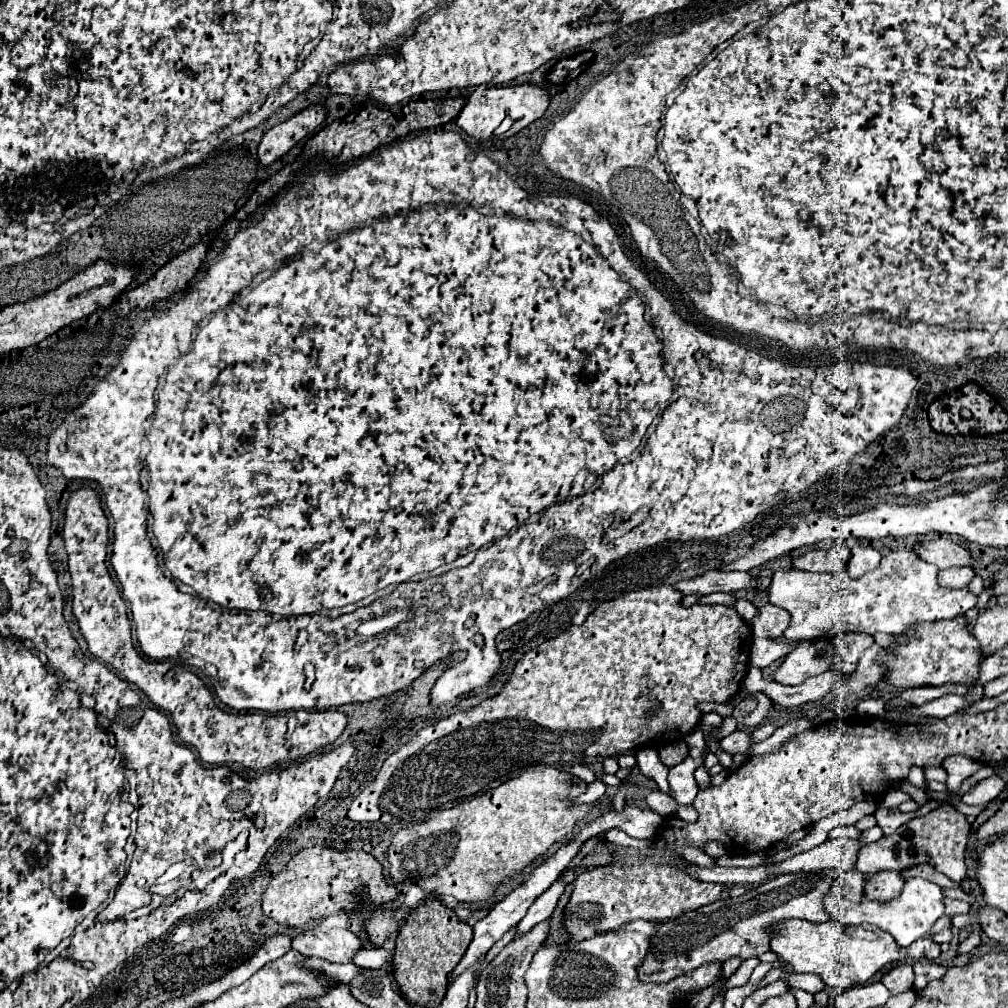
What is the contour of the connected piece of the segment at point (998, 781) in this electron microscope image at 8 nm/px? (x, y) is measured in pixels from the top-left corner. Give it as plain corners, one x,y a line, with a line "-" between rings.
991,775
983,781
979,781
977,785
973,785
963,797
961,801
967,805
987,805
991,799
995,799
1001,791
1005,789
1005,781
999,775

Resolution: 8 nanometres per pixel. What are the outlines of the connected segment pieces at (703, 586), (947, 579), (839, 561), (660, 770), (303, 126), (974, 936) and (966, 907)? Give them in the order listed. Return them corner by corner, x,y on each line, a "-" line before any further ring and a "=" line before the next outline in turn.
707,571
695,579
689,581
679,581
675,583
675,587
689,595
689,593
699,593
699,595
707,595
707,593
735,593
741,589
747,589
753,581
753,575
749,571
=
973,567
945,569
945,571
939,571
939,585
943,589
965,589
973,577
975,577
=
837,543
833,545
829,551
823,549
815,549
809,551
801,557
793,559
793,567
801,569
801,571
813,571
813,573
835,573
835,571
843,571
847,569
847,561
851,559
851,549
845,543
=
643,747
643,749
639,749
637,751
637,765
639,765
639,769
641,769
641,773
645,777
651,777
657,783
657,787
661,791
669,793
669,783
667,783
669,767
661,763
655,747
=
311,105
309,109
303,109
295,117
287,119
285,123
275,125
271,131
263,135
259,143
259,149
257,149
259,163
265,167
275,163
301,139
309,137
323,123
323,119
325,119
325,109
321,105
=
971,931
971,935
963,941
963,943
959,943
959,955
967,955
967,953
971,953
977,945
981,943
981,939
979,939
979,931
=
945,897
945,913
949,917
953,915
961,915
961,913
969,913
971,911
971,905
965,903
965,901
959,901
959,899
949,899

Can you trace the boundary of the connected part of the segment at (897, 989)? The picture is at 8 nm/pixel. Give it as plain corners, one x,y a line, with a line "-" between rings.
911,965
893,967
889,973
883,975
881,983
891,991
891,995
901,995
901,993
913,989
913,969
911,969

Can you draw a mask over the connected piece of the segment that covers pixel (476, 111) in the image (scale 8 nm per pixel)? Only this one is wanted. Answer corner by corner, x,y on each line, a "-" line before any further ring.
485,85
478,86
473,95
467,99
465,107
461,109
459,117
455,119
455,123
471,137
479,139
479,141
487,141
493,131
499,127
499,123
505,119
505,115
513,115
515,121
515,133
521,131
523,127
527,127
529,123
533,123
535,119
539,119
545,109
549,105
549,95
547,91
533,87
533,85
516,85
506,87
488,87

